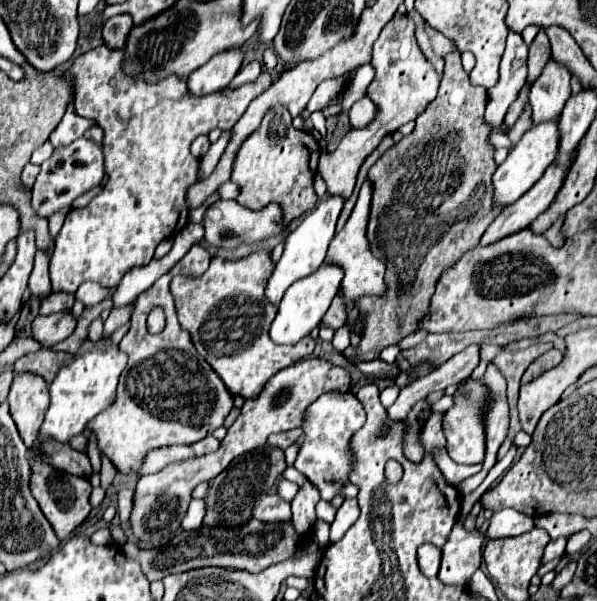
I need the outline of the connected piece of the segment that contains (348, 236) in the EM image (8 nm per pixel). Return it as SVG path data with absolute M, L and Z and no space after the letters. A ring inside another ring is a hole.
M366 178L362 188L360 188L358 202L356 202L356 206L352 210L352 216L348 218L346 226L332 238L330 248L328 248L328 256L324 260L328 264L336 264L336 266L340 266L344 270L342 296L348 302L354 302L356 298L366 296L366 294L376 294L376 296L384 294L384 264L370 254L370 244L366 240L366 226L368 226L368 216L370 216L372 190L374 190L374 186L372 186L370 178Z

